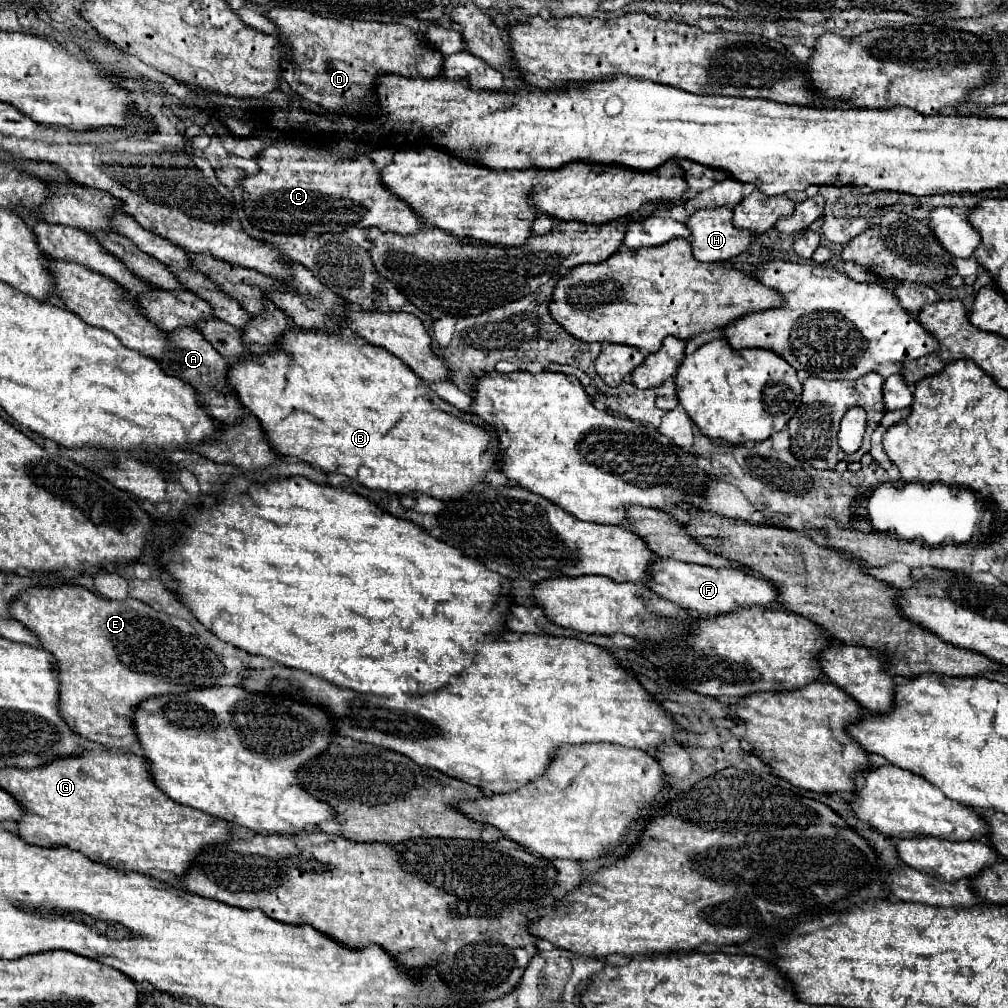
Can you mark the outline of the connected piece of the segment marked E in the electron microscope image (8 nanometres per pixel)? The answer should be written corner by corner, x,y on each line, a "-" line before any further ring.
61,585
53,591
27,591
9,609
57,659
61,717
75,733
111,751
129,751
139,743
133,715
145,699
207,689
219,681
219,675
211,671
211,661
221,665
219,657
197,635
179,631
167,613
155,611
143,601
109,601
83,587

